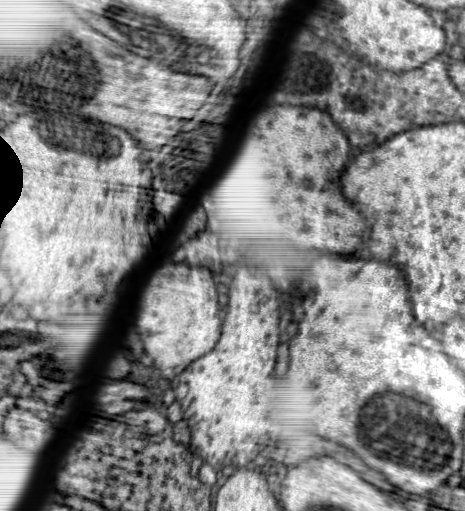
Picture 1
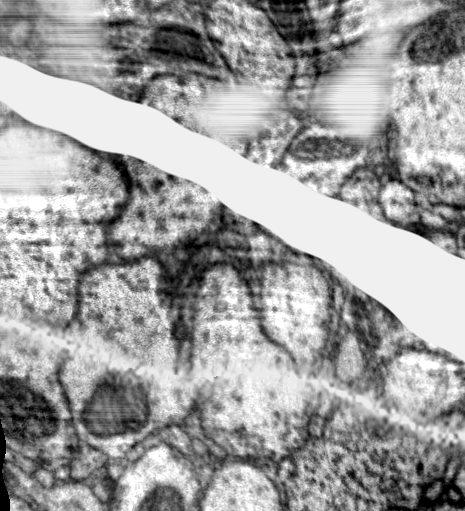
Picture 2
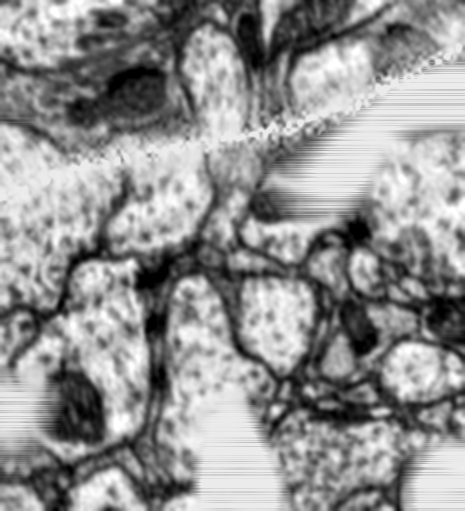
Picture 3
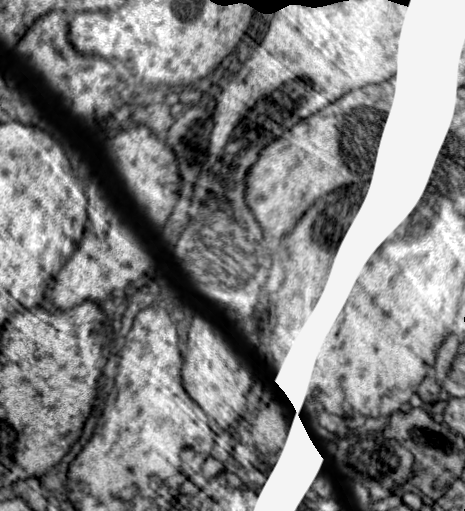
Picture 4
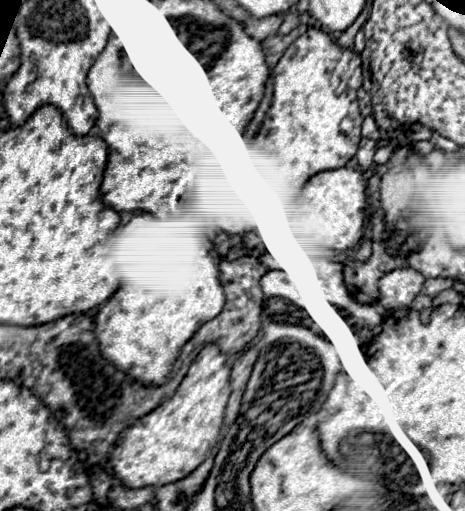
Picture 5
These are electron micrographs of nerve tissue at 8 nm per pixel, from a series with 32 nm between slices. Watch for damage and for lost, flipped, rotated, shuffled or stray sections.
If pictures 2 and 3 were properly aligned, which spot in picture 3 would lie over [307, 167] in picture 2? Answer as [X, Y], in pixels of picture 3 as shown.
[269, 230]

